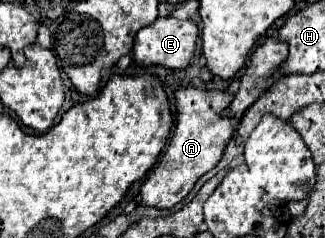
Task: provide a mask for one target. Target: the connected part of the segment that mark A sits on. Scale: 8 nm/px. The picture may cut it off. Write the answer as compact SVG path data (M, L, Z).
M181 88L175 92L175 130L171 142L161 156L159 164L151 170L149 178L141 186L141 204L153 208L173 208L179 204L195 186L195 182L217 166L223 156L227 140L231 140L239 122L235 118L223 116L223 110L229 108L233 94L229 90L199 90L199 88Z

